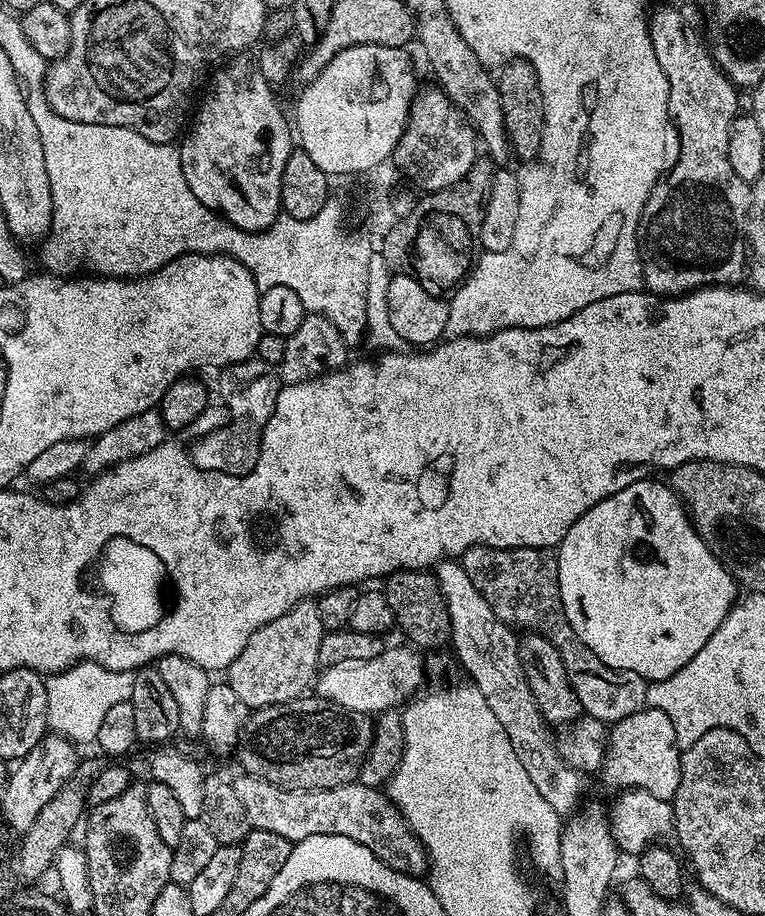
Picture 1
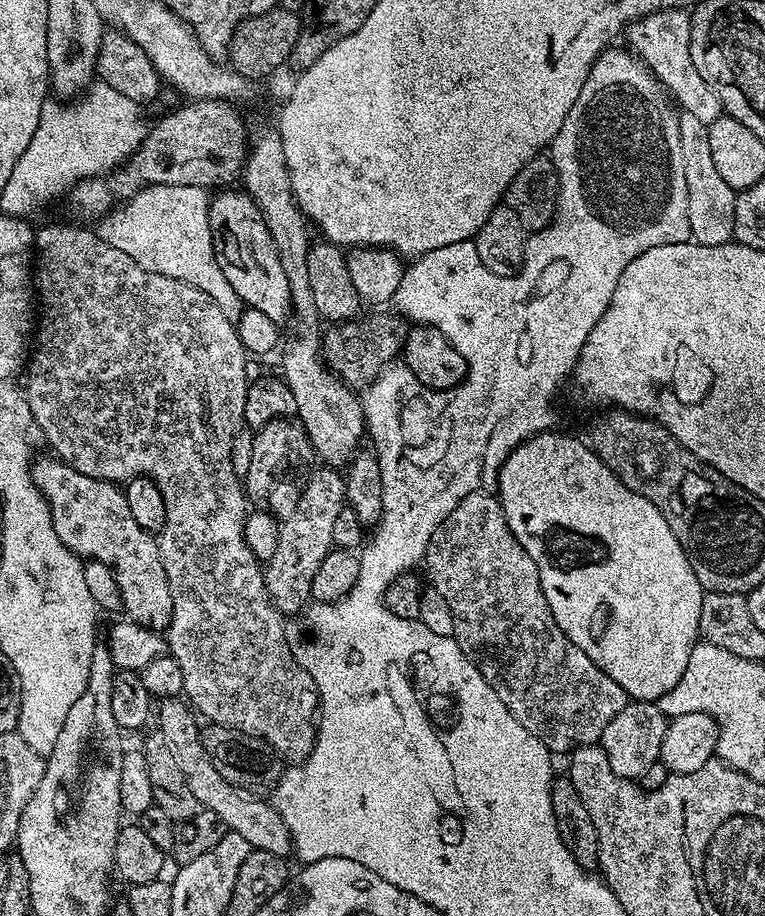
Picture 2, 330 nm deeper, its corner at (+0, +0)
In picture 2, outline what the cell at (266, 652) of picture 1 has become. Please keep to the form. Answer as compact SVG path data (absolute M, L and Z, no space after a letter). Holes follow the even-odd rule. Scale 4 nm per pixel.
M320 466L320 469L309 478L305 484L302 484L300 488L300 497L298 502L294 506L294 510L289 516L283 517L282 523L279 525L278 531L276 533L276 545L274 546L274 554L267 557L266 563L263 565L264 570L264 581L266 582L266 590L268 591L268 597L271 598L272 603L275 604L277 610L281 614L296 614L301 611L309 603L310 597L312 595L312 579L314 578L315 572L318 570L318 566L322 566L322 558L326 558L326 554L332 551L334 545L332 542L333 537L333 523L334 518L337 517L338 512L346 507L346 501L344 499L344 476L341 475L335 467L332 466Z

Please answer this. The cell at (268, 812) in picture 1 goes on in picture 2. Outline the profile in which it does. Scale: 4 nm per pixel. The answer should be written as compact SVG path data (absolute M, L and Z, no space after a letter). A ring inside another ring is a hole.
M173 698L159 701L158 716L159 712L158 735L166 742L170 755L176 759L178 770L182 770L182 778L186 778L186 786L190 786L190 794L198 798L201 809L218 814L225 829L242 834L242 838L246 838L253 849L261 848L275 856L287 857L292 852L292 839L286 830L286 822L282 822L267 799L255 800L252 797L255 795L246 794L245 789L235 788L226 782L226 778L222 778L222 774L218 774L218 770L214 770L208 751L204 749L202 728L196 725L197 717L193 709L183 699Z

